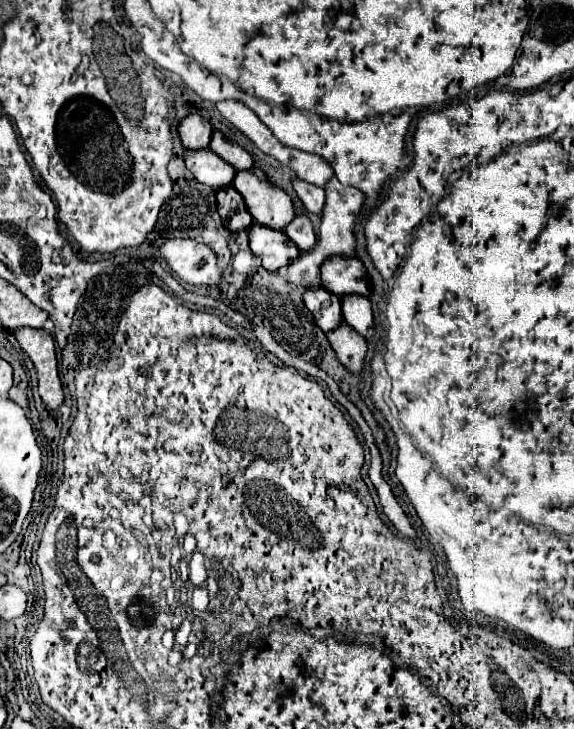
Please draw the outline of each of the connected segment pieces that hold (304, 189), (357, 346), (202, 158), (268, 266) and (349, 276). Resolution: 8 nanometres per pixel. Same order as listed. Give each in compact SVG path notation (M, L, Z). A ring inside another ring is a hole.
M293 178L293 188L295 188L299 200L303 202L305 210L319 216L321 210L323 210L323 202L325 202L323 188L319 188L315 184L309 184L309 182L301 180L301 178Z
M343 322L335 330L327 332L327 340L335 350L337 358L341 360L341 364L345 364L345 368L353 374L361 374L363 358L367 352L367 340Z
M201 148L201 150L189 150L183 152L187 170L201 182L211 188L223 188L231 184L231 178L235 176L235 168L227 164L223 158L219 158L213 150Z
M253 222L247 228L247 234L249 234L249 248L263 260L265 270L275 272L299 256L295 242L291 242L283 234L283 230L275 230Z
M331 256L321 264L323 288L335 296L343 294L371 294L367 272L359 258L351 256Z

